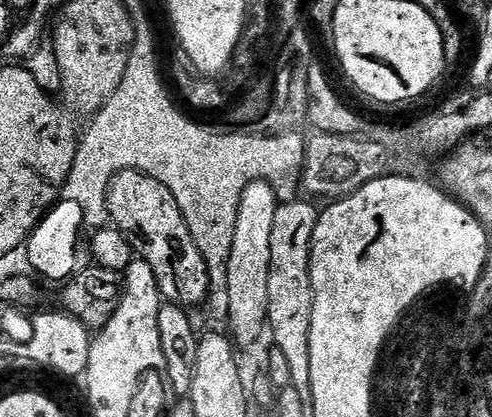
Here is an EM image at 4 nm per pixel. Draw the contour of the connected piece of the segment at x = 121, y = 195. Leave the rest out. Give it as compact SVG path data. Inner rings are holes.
M127 169L112 176L107 199L111 224L128 238L133 254L152 268L161 298L185 307L203 305L212 287L206 259L198 251L198 243L194 243L170 187L137 169Z

